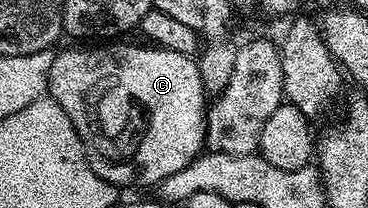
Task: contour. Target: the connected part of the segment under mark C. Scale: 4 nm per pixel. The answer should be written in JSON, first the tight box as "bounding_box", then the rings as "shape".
{"bounding_box":[48,43,208,187],"shape":[[[98,43],[95,44],[98,45],[95,49],[59,48],[54,54],[48,93],[53,100],[60,103],[60,107],[64,107],[68,119],[72,119],[74,130],[78,132],[78,137],[81,139],[84,148],[86,148],[88,163],[92,167],[92,171],[96,171],[96,175],[100,175],[102,182],[107,181],[116,187],[122,187],[122,185],[154,185],[154,187],[158,187],[161,186],[164,179],[168,179],[168,175],[176,175],[176,171],[188,167],[188,163],[192,163],[195,157],[203,152],[206,143],[208,94],[206,88],[202,86],[198,62],[193,56],[177,53],[176,51],[168,51],[161,47],[141,49],[138,45],[118,44],[122,43]]]}

